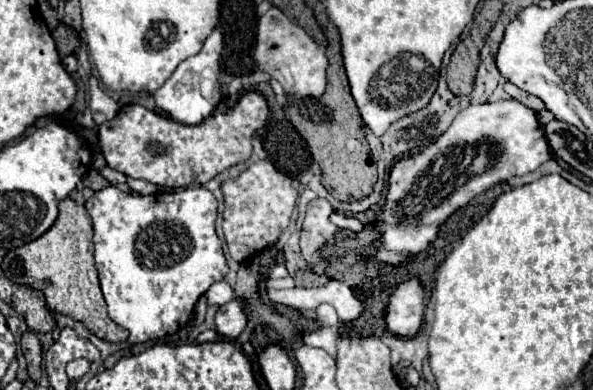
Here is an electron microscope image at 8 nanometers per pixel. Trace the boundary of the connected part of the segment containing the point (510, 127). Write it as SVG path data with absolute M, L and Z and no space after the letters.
M514 98L468 106L434 144L394 164L386 206L376 220L380 240L372 258L400 264L406 256L418 254L436 238L440 224L474 196L510 176L524 176L550 158L548 138L532 108Z

